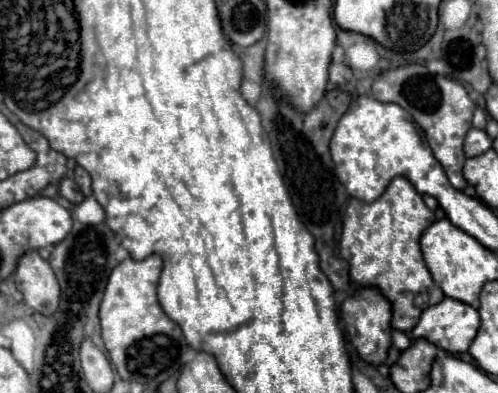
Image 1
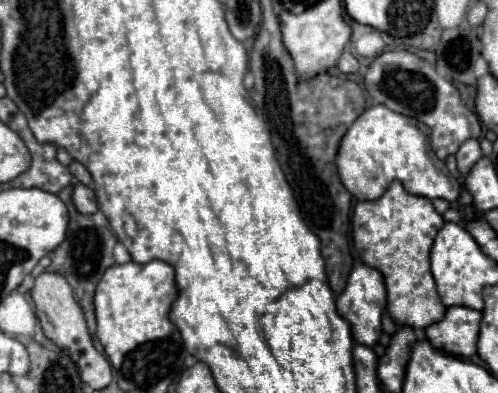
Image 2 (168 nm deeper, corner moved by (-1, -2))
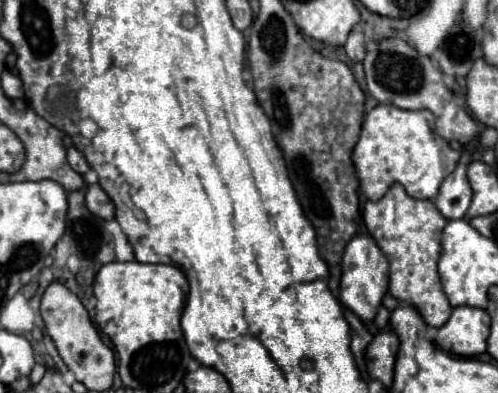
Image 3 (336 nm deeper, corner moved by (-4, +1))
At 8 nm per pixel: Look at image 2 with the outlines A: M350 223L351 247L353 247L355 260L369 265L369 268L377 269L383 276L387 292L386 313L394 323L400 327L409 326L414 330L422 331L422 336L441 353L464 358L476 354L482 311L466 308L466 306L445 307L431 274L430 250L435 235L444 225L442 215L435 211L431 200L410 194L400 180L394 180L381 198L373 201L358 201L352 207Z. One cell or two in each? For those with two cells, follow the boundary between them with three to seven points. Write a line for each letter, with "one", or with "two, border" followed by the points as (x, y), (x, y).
A: two, border (446, 307), (443, 317), (433, 321), (422, 331)

